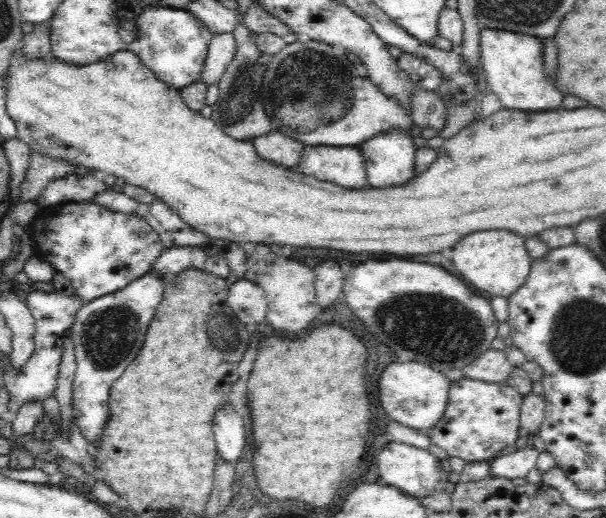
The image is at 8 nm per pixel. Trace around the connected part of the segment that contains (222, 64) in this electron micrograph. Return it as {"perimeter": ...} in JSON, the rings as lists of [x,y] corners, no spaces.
{"perimeter":[[[233,34],[213,36],[199,82],[204,83],[207,87],[218,83],[232,62],[235,52],[236,42]]]}

